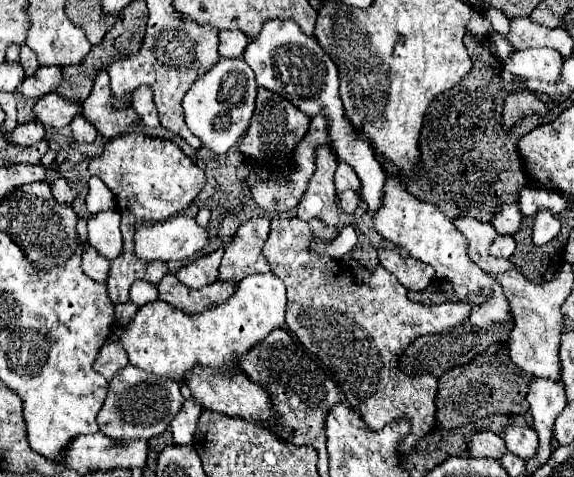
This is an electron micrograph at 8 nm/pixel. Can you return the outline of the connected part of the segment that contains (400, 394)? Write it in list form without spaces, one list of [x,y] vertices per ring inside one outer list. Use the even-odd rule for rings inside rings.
[[[279,217],[271,221],[271,233],[263,245],[263,255],[271,265],[271,271],[279,275],[287,287],[287,315],[285,323],[289,331],[297,335],[297,339],[313,353],[317,355],[325,367],[335,375],[341,393],[347,401],[361,401],[357,405],[357,411],[367,421],[371,429],[383,429],[383,425],[391,423],[397,417],[409,417],[411,419],[411,433],[405,437],[405,443],[399,445],[401,453],[411,453],[417,445],[417,441],[433,429],[435,423],[435,393],[437,393],[437,377],[431,375],[405,375],[399,367],[399,355],[407,349],[409,343],[413,343],[421,335],[441,333],[455,327],[471,313],[471,305],[465,301],[445,302],[441,305],[421,305],[407,299],[407,289],[397,281],[395,275],[391,275],[383,265],[379,265],[369,283],[355,283],[351,269],[347,269],[343,263],[337,263],[333,259],[321,259],[309,253],[309,241],[311,237],[335,237],[337,229],[331,225],[325,225],[319,219],[301,221],[297,217],[287,219]]]

